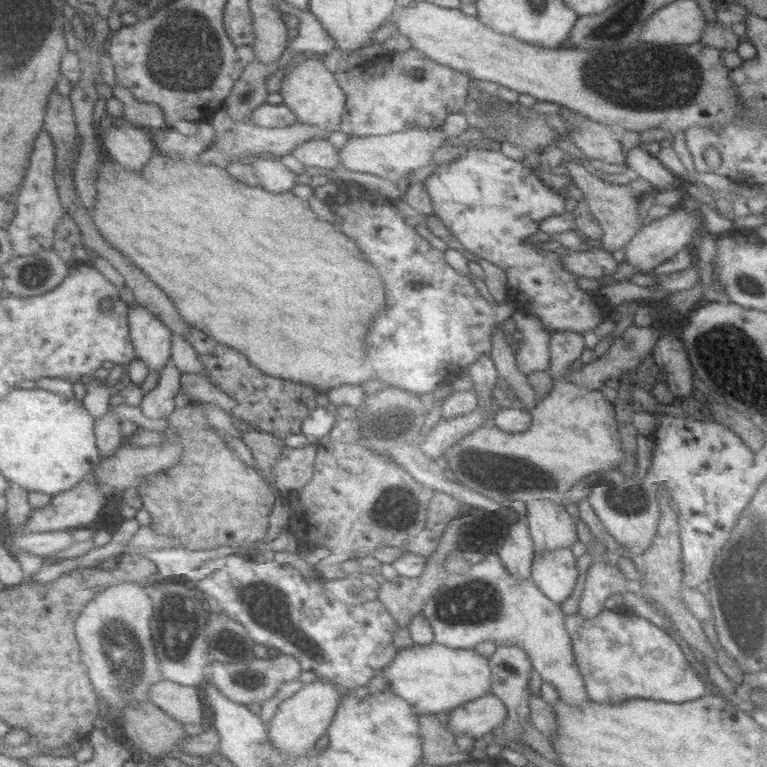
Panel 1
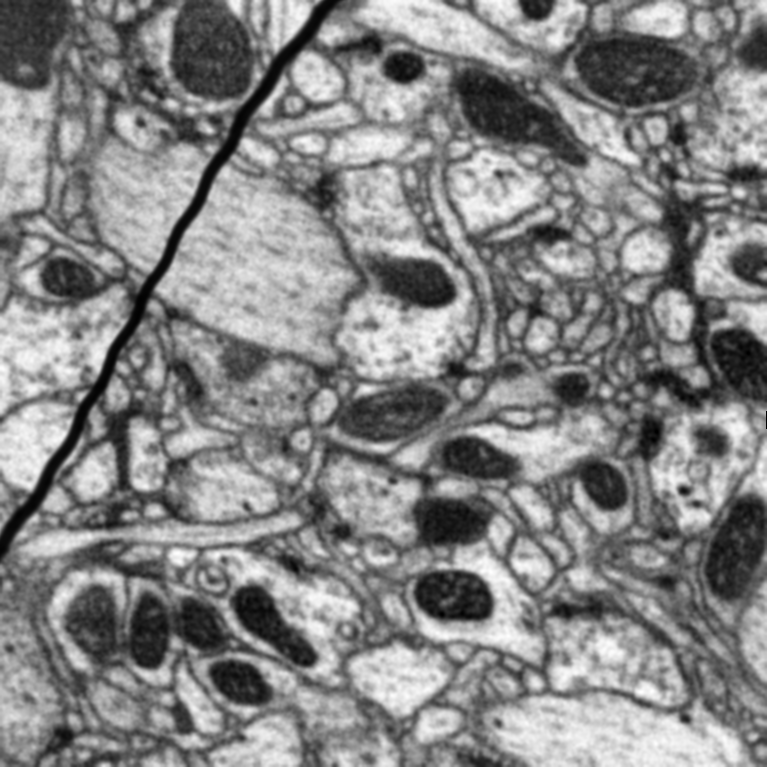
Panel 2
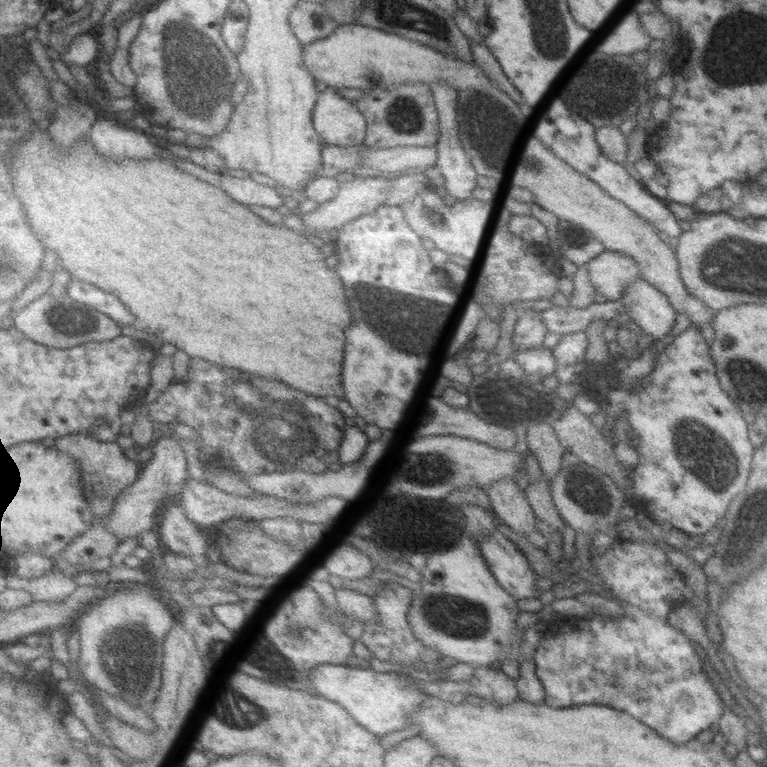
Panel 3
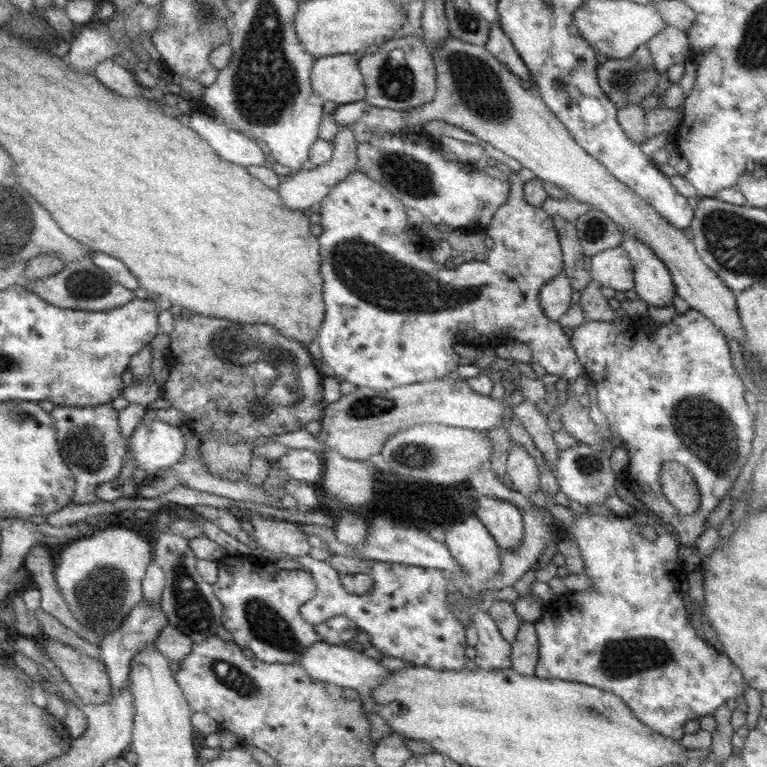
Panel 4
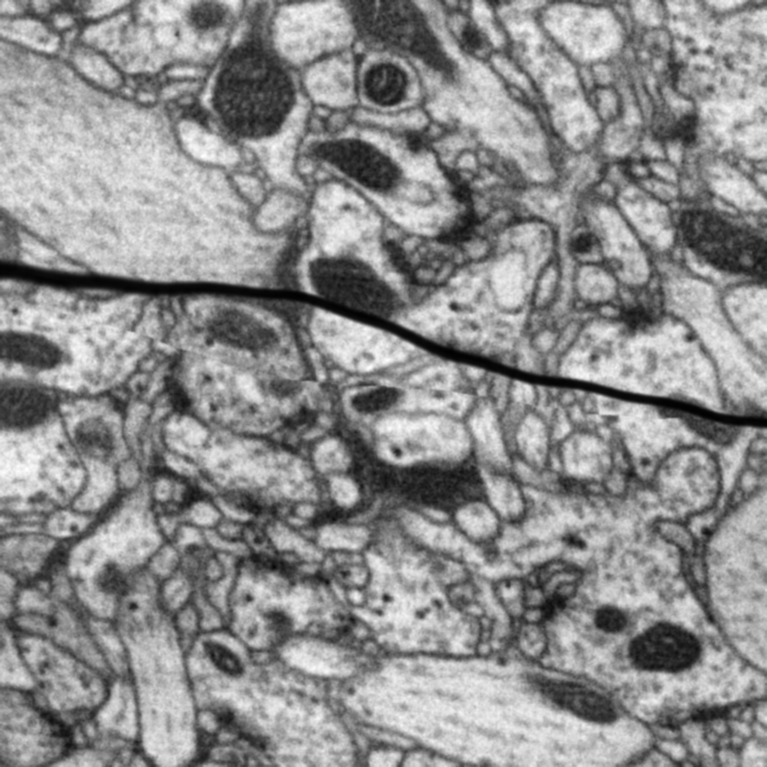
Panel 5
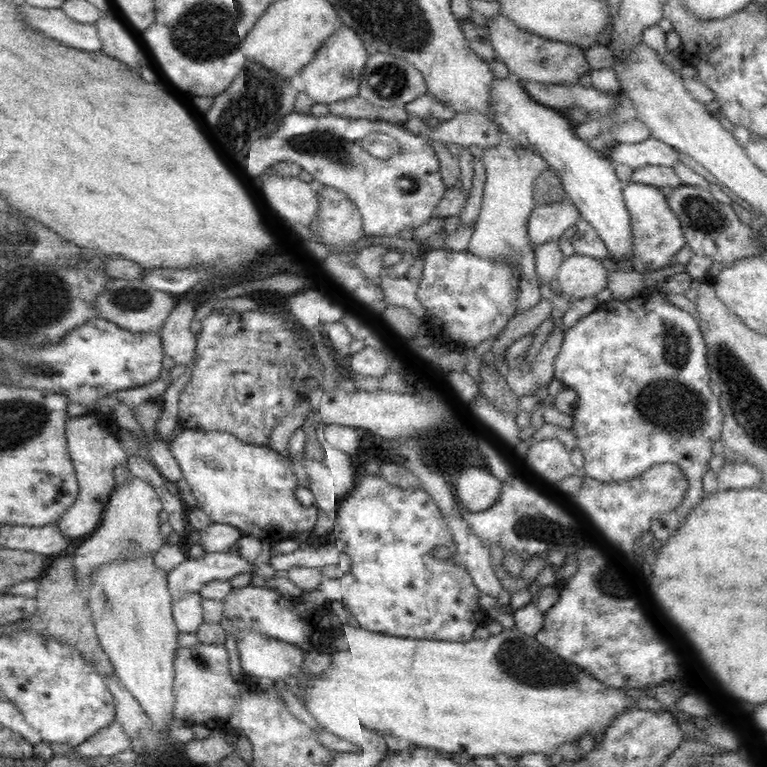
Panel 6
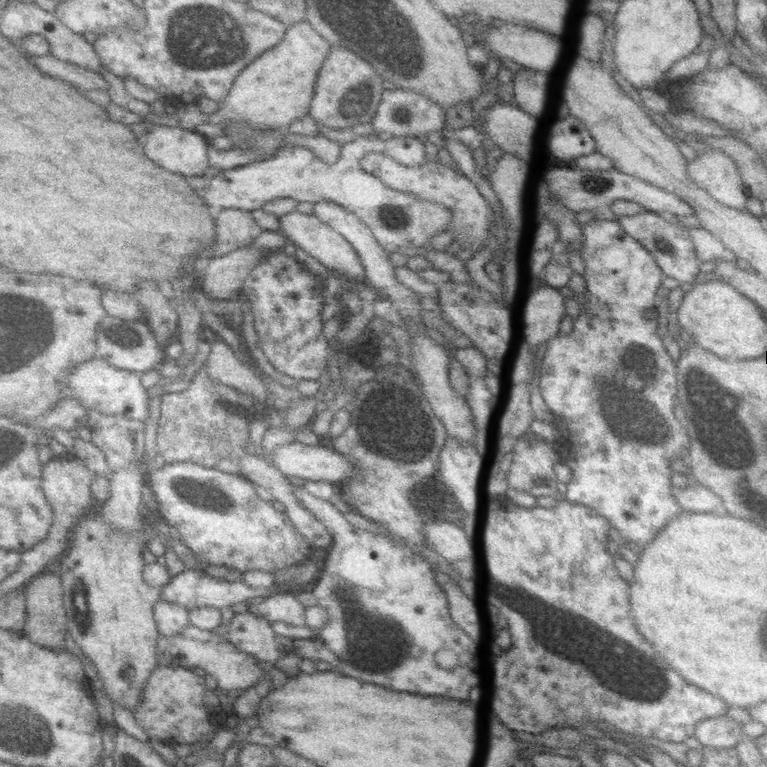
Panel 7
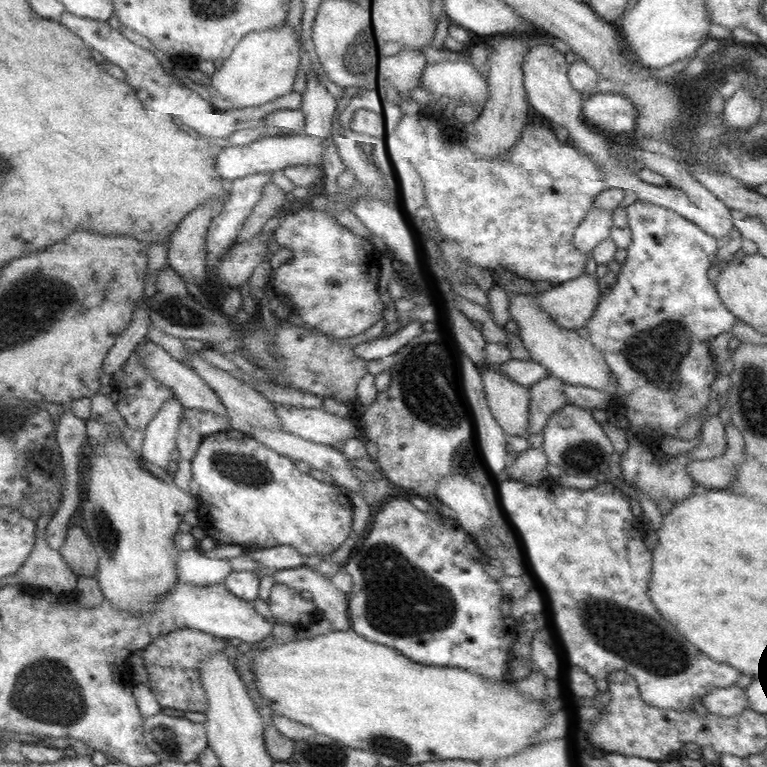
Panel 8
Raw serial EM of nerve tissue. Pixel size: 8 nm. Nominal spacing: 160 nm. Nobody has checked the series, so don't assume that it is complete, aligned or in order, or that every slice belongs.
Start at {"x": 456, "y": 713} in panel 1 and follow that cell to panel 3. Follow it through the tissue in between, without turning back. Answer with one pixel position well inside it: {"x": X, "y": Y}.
{"x": 406, "y": 763}

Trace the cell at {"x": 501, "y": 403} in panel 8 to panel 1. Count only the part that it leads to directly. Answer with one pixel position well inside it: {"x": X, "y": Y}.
{"x": 551, "y": 528}

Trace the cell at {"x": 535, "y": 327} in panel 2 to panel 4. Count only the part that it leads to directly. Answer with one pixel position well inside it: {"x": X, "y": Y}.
{"x": 555, "y": 297}

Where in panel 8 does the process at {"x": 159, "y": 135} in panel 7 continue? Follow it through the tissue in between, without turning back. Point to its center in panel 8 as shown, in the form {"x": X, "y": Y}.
{"x": 162, "y": 94}

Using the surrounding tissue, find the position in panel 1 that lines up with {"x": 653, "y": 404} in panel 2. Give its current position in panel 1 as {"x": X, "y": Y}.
{"x": 645, "y": 408}

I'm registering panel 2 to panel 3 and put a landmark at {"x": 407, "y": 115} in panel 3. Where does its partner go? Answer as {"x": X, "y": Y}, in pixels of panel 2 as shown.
{"x": 391, "y": 70}

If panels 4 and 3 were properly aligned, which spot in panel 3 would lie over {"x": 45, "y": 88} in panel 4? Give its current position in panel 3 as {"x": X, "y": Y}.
{"x": 37, "y": 131}

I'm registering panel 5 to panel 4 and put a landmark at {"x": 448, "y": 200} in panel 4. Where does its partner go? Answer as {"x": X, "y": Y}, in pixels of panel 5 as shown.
{"x": 436, "y": 208}

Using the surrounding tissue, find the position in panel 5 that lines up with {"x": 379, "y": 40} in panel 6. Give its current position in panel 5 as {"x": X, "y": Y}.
{"x": 381, "y": 45}

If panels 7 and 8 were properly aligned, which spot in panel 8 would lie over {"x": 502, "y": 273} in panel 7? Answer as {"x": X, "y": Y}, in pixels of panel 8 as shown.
{"x": 497, "y": 249}

